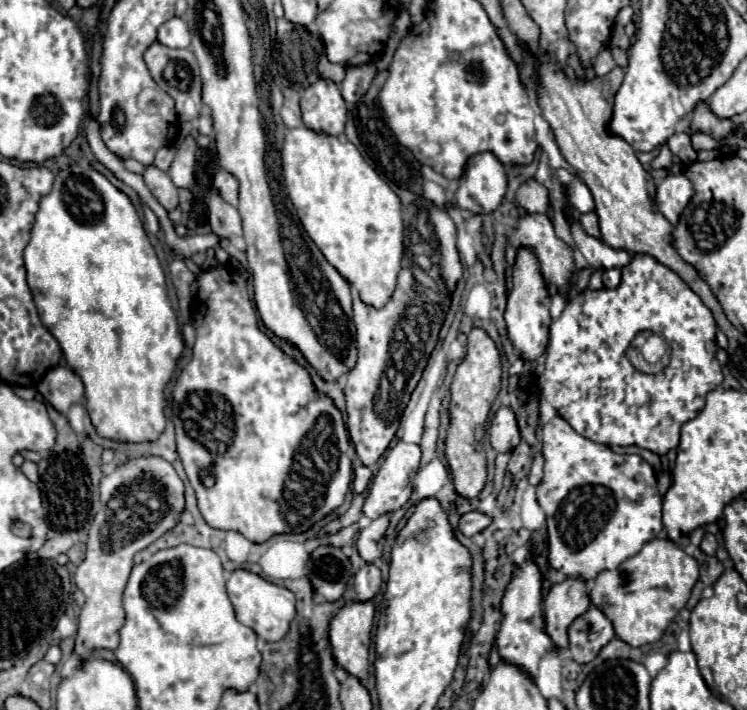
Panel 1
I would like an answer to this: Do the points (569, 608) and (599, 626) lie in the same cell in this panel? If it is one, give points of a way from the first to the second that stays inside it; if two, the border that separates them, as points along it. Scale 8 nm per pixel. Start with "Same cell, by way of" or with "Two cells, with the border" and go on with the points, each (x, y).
Two cells, with the border (567, 647), (568, 627), (572, 624), (572, 621), (576, 620), (576, 617), (579, 617), (582, 613), (585, 613), (591, 606)

